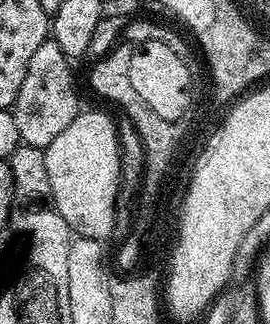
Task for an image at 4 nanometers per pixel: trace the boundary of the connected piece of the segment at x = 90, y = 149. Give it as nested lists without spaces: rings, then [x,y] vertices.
[[[83,109],[72,120],[72,124],[68,124],[68,128],[64,128],[64,132],[60,132],[60,136],[56,136],[56,140],[45,147],[45,152],[53,209],[70,225],[77,237],[106,240],[116,223],[118,184],[122,176],[122,157],[118,155],[118,127],[115,119],[110,119],[102,110]]]

